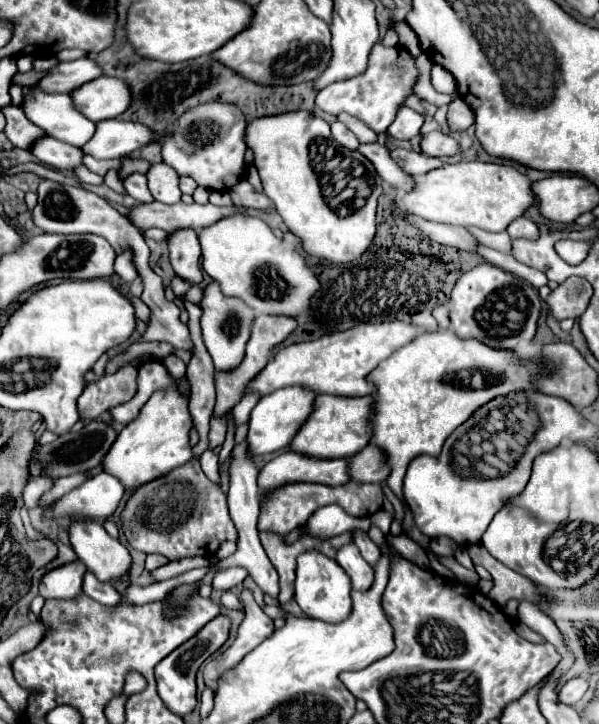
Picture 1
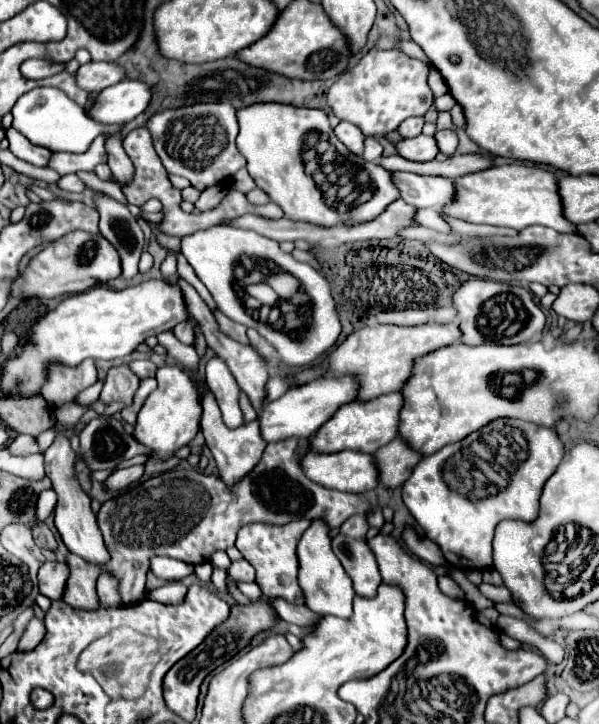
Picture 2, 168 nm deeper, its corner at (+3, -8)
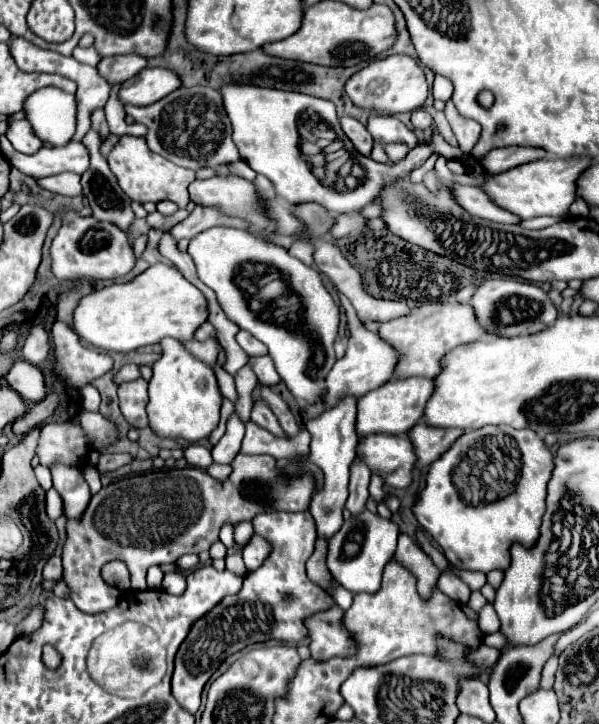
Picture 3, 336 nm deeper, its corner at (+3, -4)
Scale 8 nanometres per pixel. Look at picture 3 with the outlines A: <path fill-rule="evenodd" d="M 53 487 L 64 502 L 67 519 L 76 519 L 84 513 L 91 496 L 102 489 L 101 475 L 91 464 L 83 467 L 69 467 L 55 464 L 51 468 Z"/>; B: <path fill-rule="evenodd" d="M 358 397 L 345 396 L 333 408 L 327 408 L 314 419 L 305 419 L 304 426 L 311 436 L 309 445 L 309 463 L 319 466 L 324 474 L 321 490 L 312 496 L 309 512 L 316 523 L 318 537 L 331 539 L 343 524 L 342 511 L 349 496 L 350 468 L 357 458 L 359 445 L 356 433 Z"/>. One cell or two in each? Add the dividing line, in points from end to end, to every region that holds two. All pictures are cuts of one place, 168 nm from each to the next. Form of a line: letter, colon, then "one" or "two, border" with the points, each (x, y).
A: two, border (82, 468), (83, 479), (89, 487), (91, 495)
B: one

